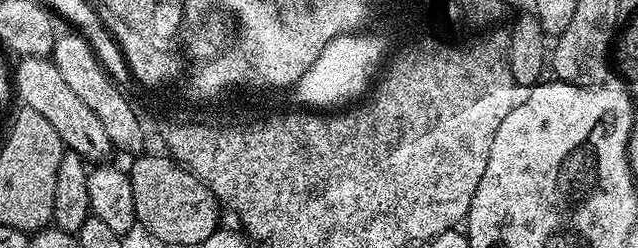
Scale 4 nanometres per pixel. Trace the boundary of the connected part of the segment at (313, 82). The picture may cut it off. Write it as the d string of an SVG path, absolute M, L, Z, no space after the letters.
M358 31L337 35L323 47L313 65L292 87L291 94L298 102L296 104L313 109L331 109L334 108L331 107L333 105L341 107L358 100L355 98L370 88L372 79L382 66L389 43L388 36L379 31Z

